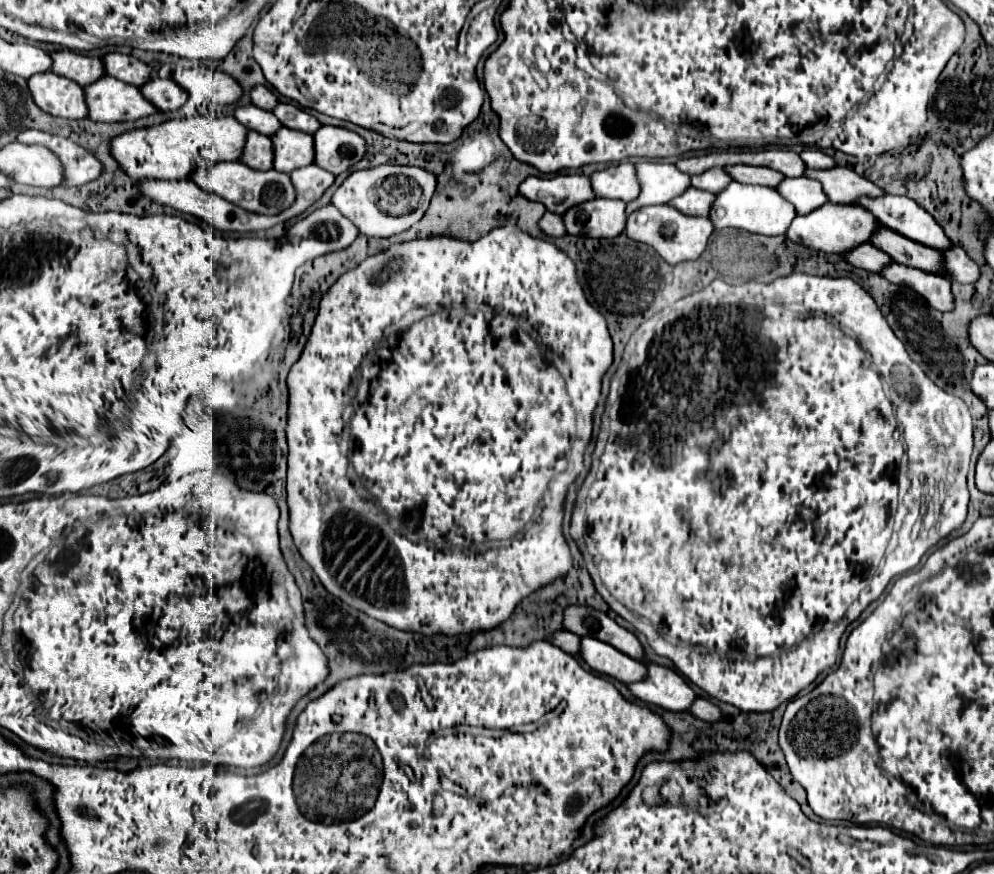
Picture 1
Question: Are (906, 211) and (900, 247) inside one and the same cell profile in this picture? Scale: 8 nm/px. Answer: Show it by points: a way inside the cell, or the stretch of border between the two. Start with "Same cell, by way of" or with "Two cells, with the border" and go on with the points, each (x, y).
Two cells, with the border (880, 225), (891, 228), (891, 230), (901, 234), (902, 237), (940, 251)

